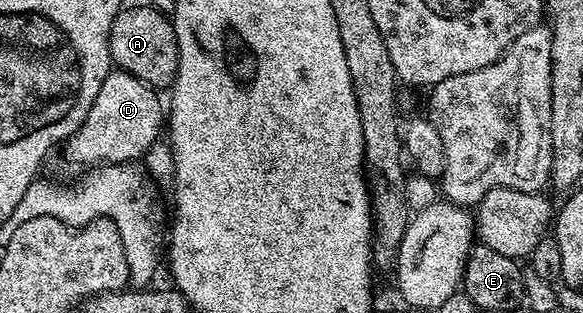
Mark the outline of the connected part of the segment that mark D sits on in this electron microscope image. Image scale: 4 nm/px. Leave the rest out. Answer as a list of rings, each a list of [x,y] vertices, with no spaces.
[[[109,72],[94,106],[86,114],[82,126],[63,145],[64,156],[72,164],[127,164],[143,157],[150,146],[161,139],[166,124],[166,108],[160,105],[157,89],[134,78],[134,74]]]

